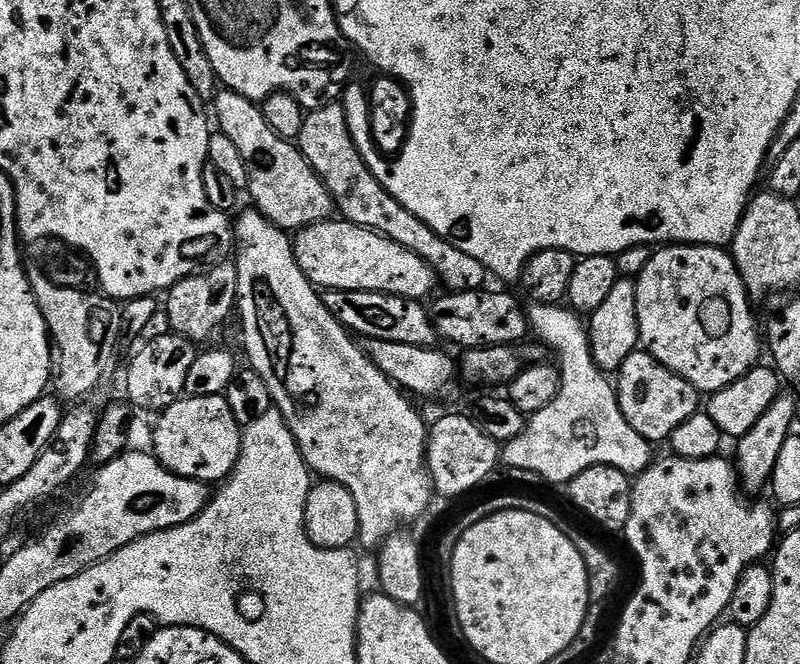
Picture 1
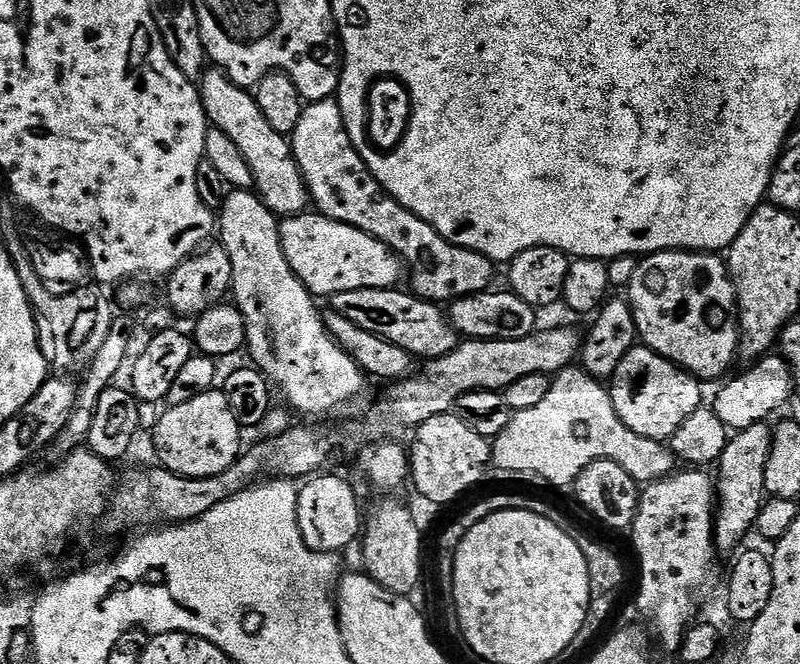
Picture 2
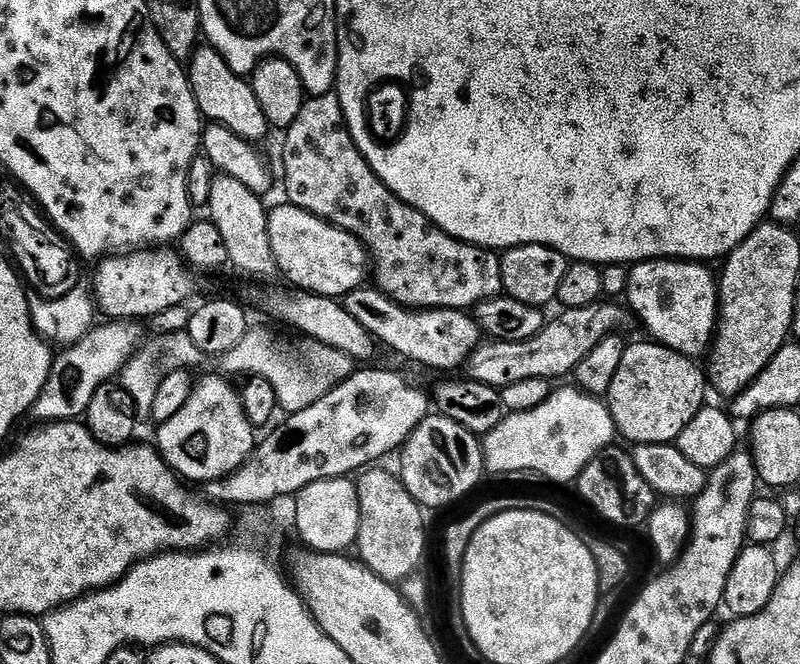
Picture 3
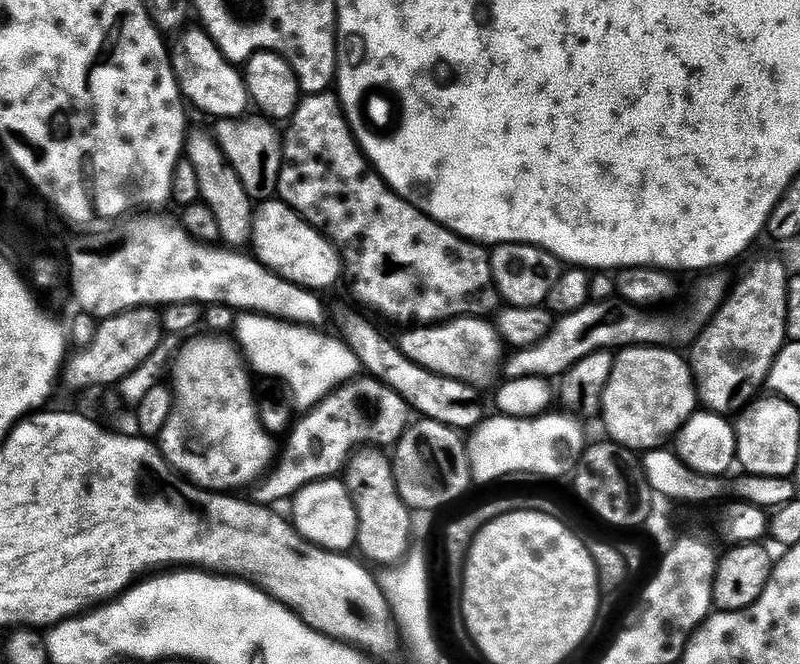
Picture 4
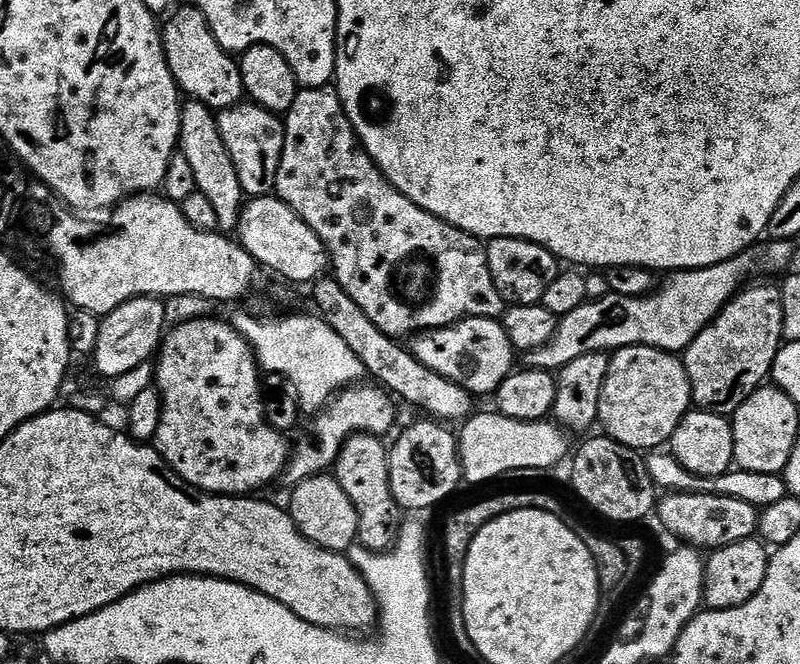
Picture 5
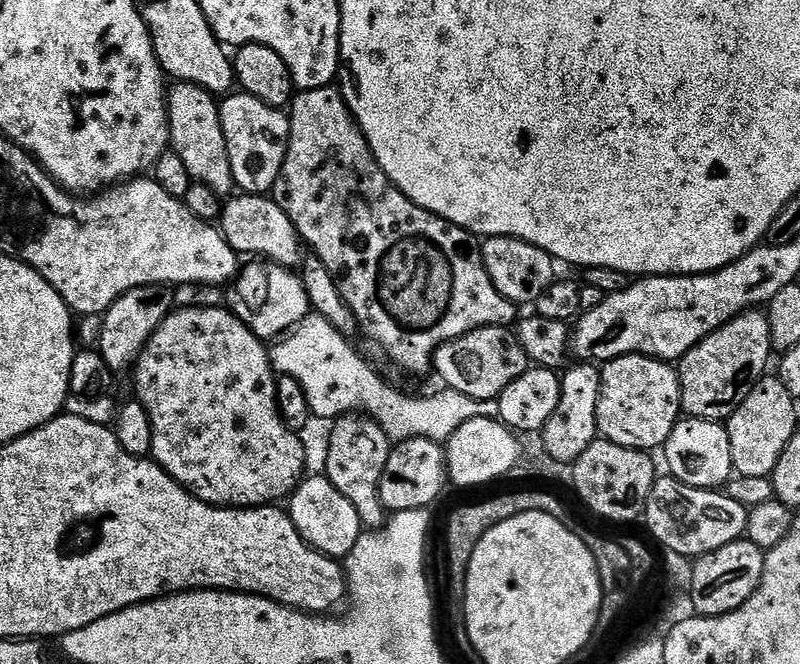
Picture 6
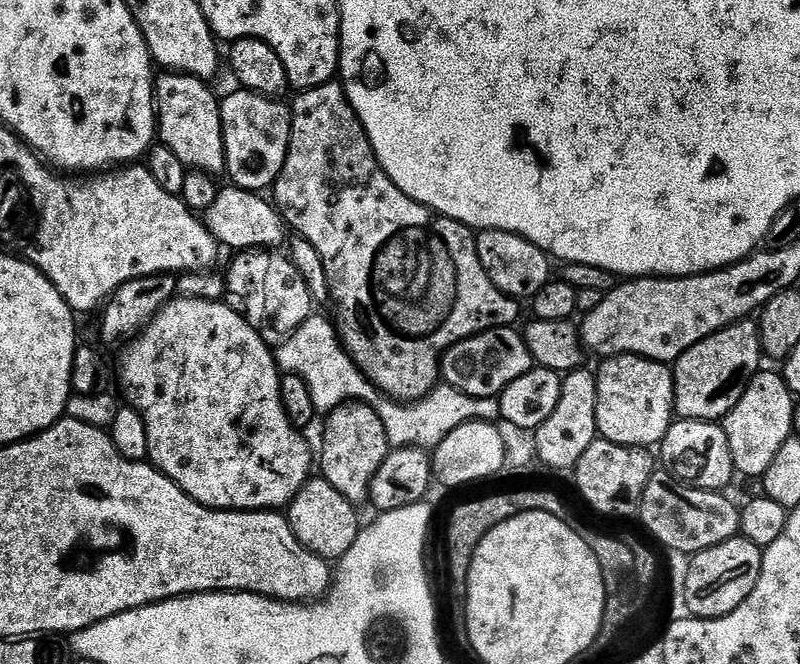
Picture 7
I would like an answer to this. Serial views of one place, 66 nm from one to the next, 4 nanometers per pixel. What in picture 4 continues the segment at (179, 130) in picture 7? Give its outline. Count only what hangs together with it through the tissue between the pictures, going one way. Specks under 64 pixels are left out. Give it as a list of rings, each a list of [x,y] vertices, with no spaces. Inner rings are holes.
[[[193,131],[186,141],[186,158],[194,162],[198,170],[198,188],[200,199],[210,210],[214,210],[214,218],[218,218],[220,239],[229,249],[240,250],[251,241],[252,223],[254,221],[254,201],[246,194],[246,186],[242,186],[238,174],[228,165],[228,159],[216,145],[215,139],[204,132]]]

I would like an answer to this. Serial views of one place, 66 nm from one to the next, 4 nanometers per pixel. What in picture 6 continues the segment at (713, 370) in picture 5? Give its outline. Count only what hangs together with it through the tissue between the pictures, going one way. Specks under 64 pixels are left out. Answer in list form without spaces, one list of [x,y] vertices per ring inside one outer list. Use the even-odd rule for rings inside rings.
[[[749,310],[735,316],[702,342],[698,342],[678,361],[680,402],[693,420],[727,421],[746,402],[746,394],[769,371],[768,359],[774,356],[770,322],[760,310]]]

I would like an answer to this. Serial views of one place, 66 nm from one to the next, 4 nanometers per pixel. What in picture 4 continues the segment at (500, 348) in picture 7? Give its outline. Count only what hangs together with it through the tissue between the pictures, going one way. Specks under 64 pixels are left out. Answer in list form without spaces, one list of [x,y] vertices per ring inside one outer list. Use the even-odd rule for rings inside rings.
[[[458,316],[431,326],[412,326],[398,337],[398,345],[402,354],[419,367],[436,375],[480,386],[491,374],[496,360],[498,359],[498,364],[501,359],[500,348],[502,349],[500,335],[486,321],[487,319],[479,316]]]

